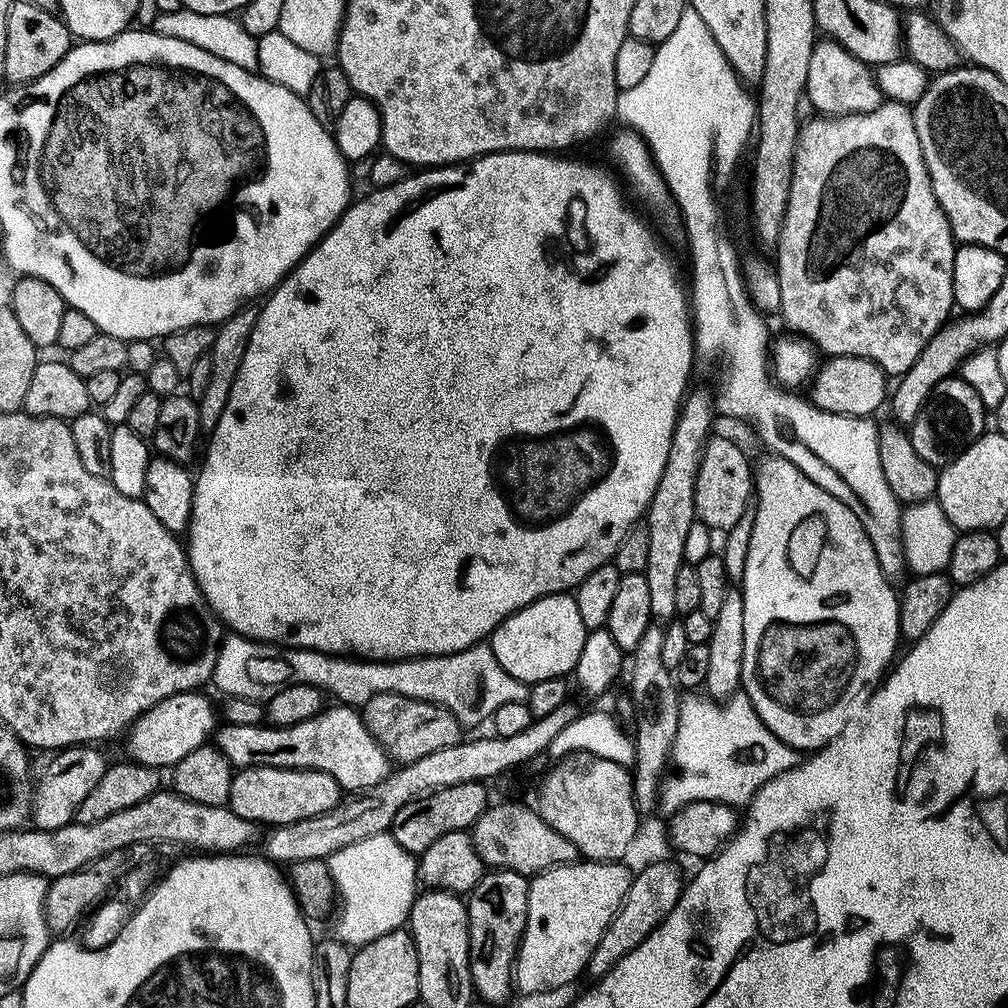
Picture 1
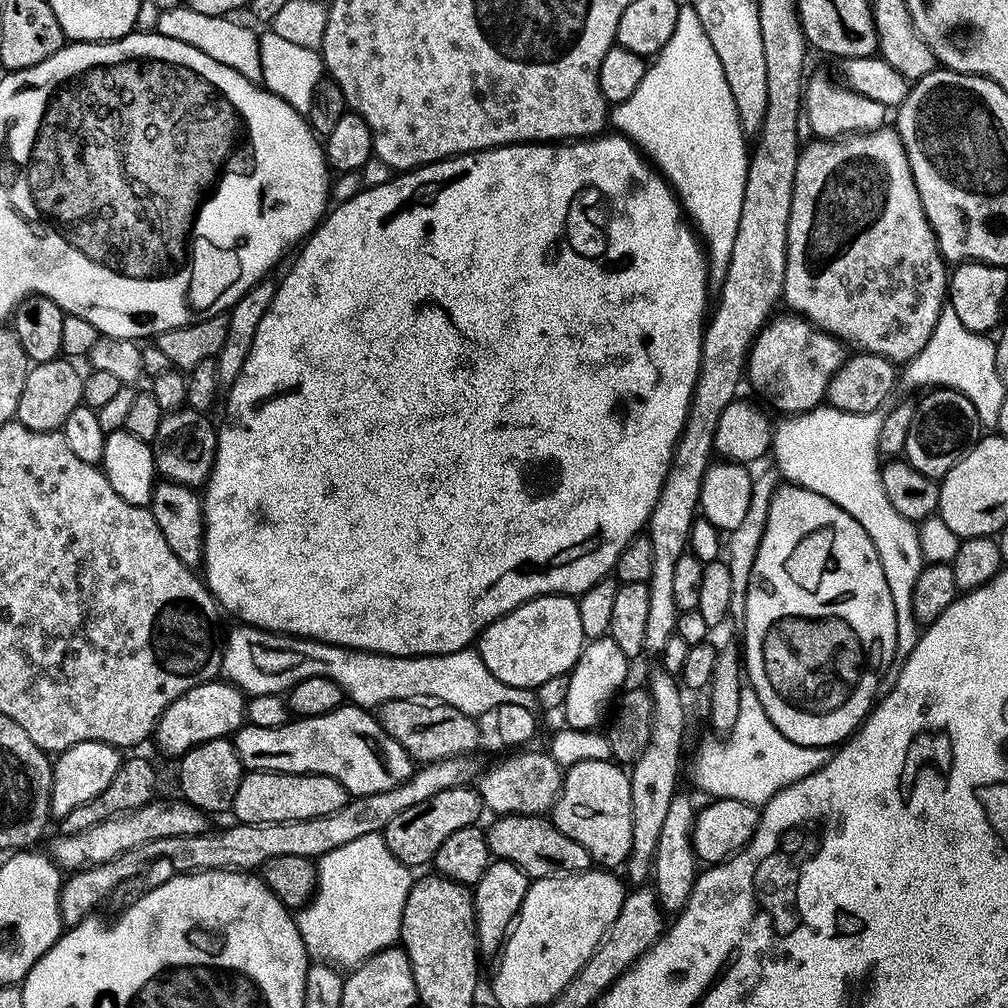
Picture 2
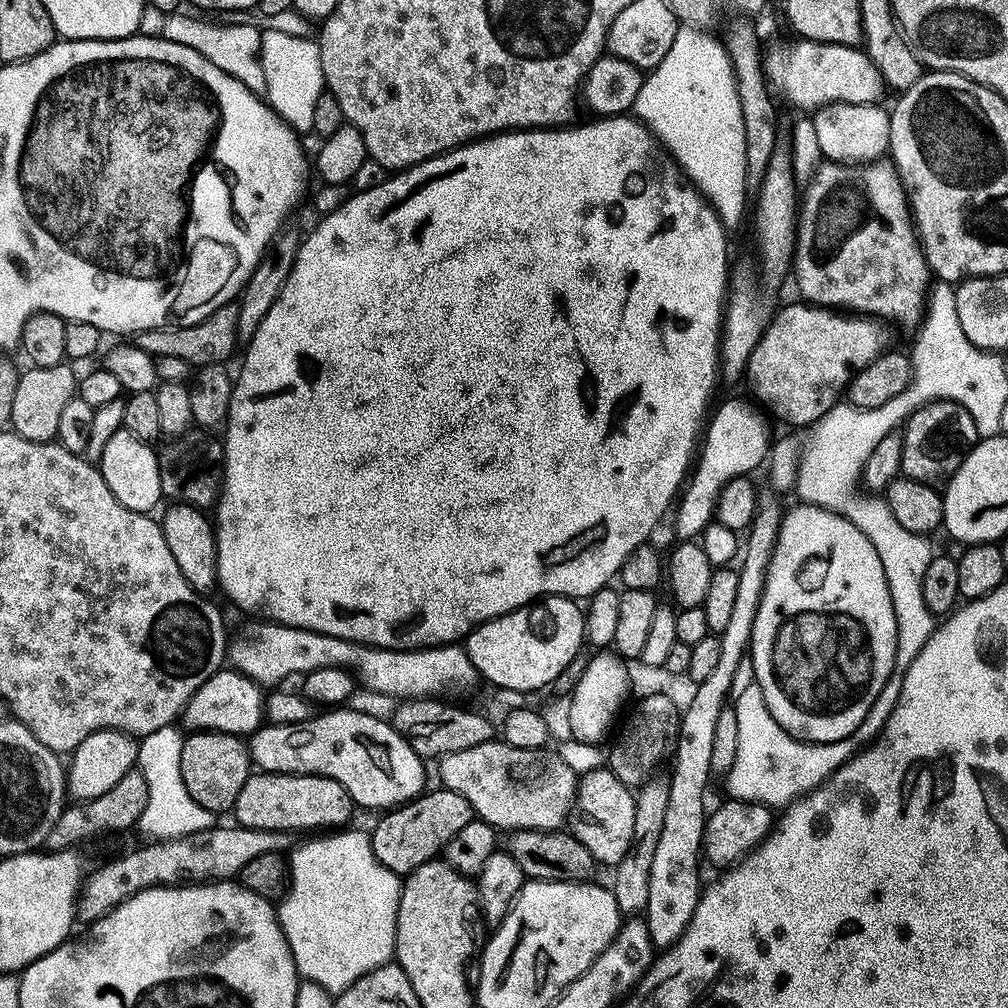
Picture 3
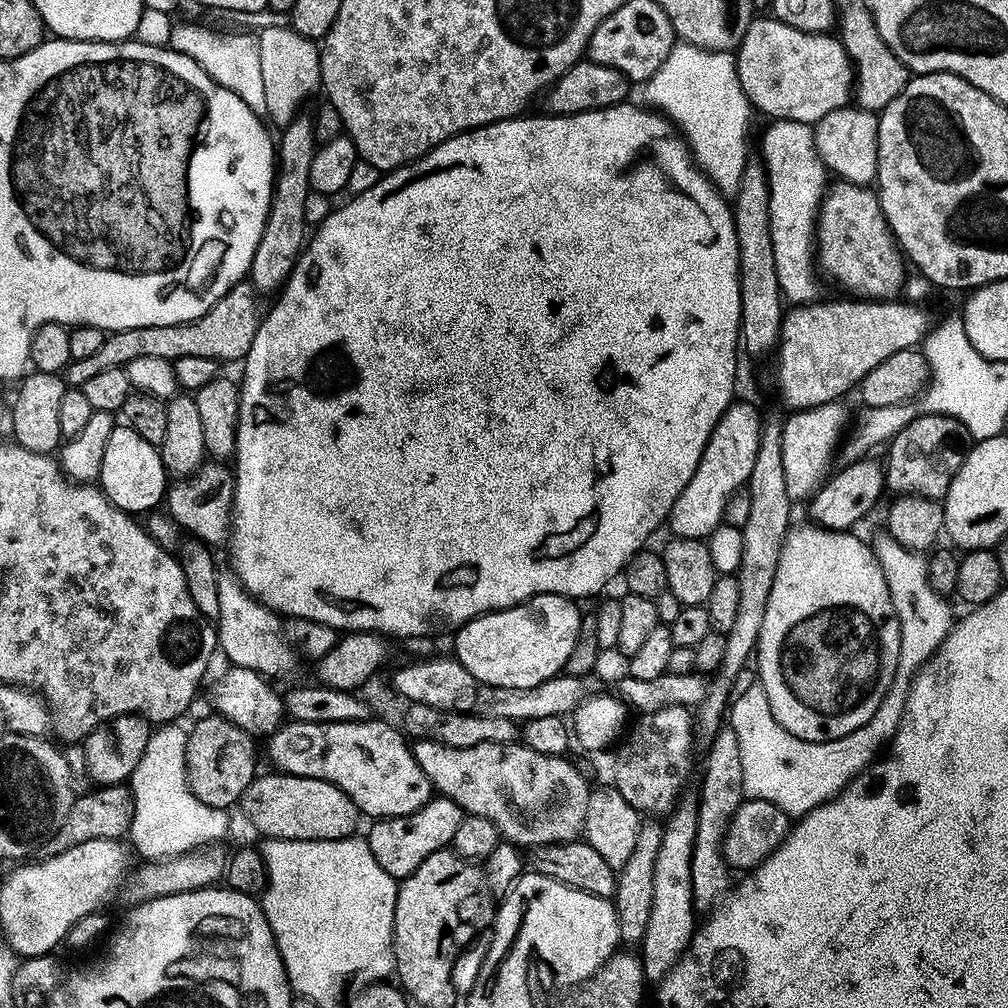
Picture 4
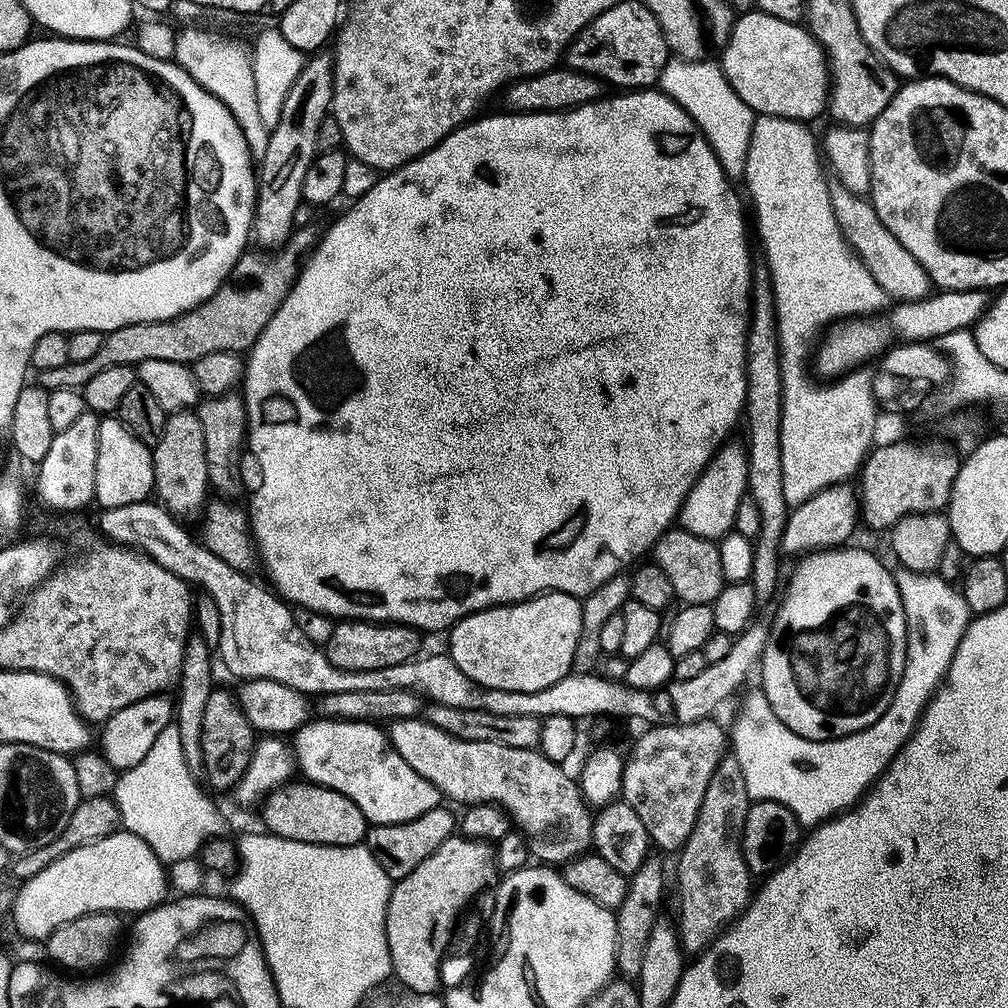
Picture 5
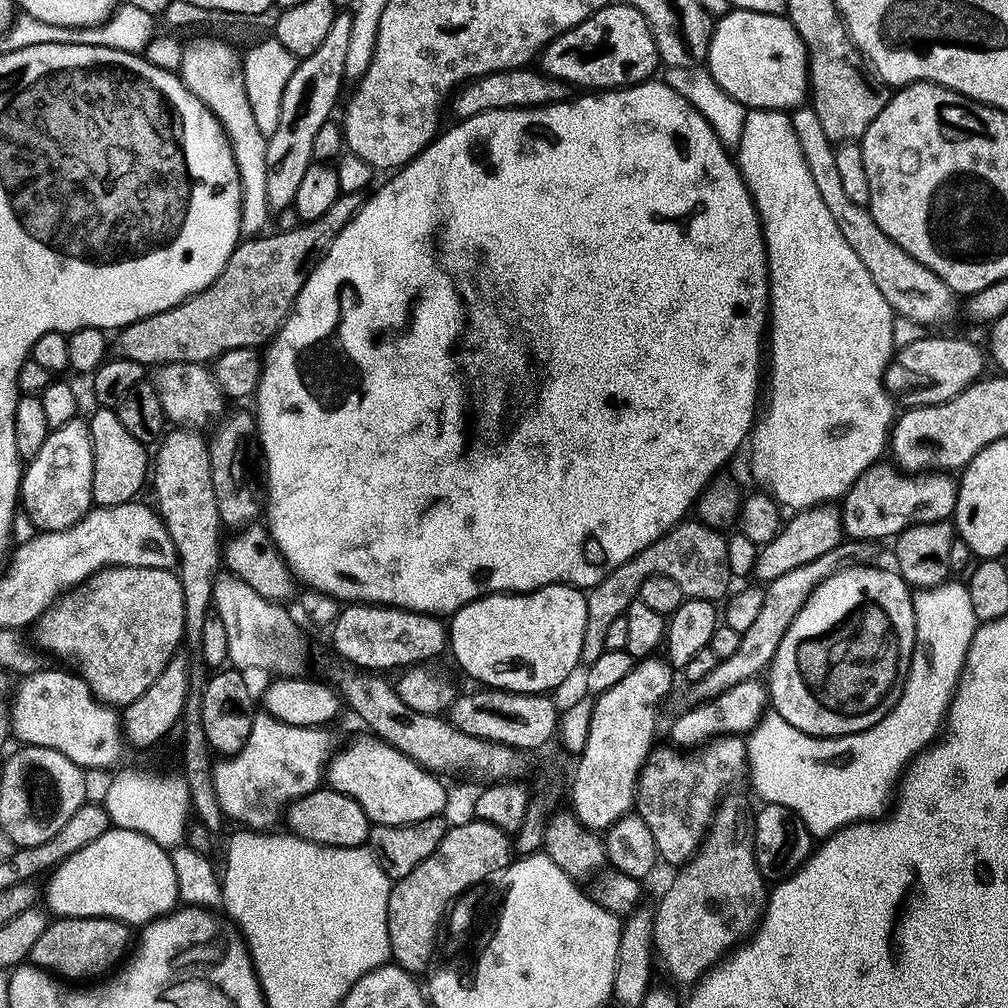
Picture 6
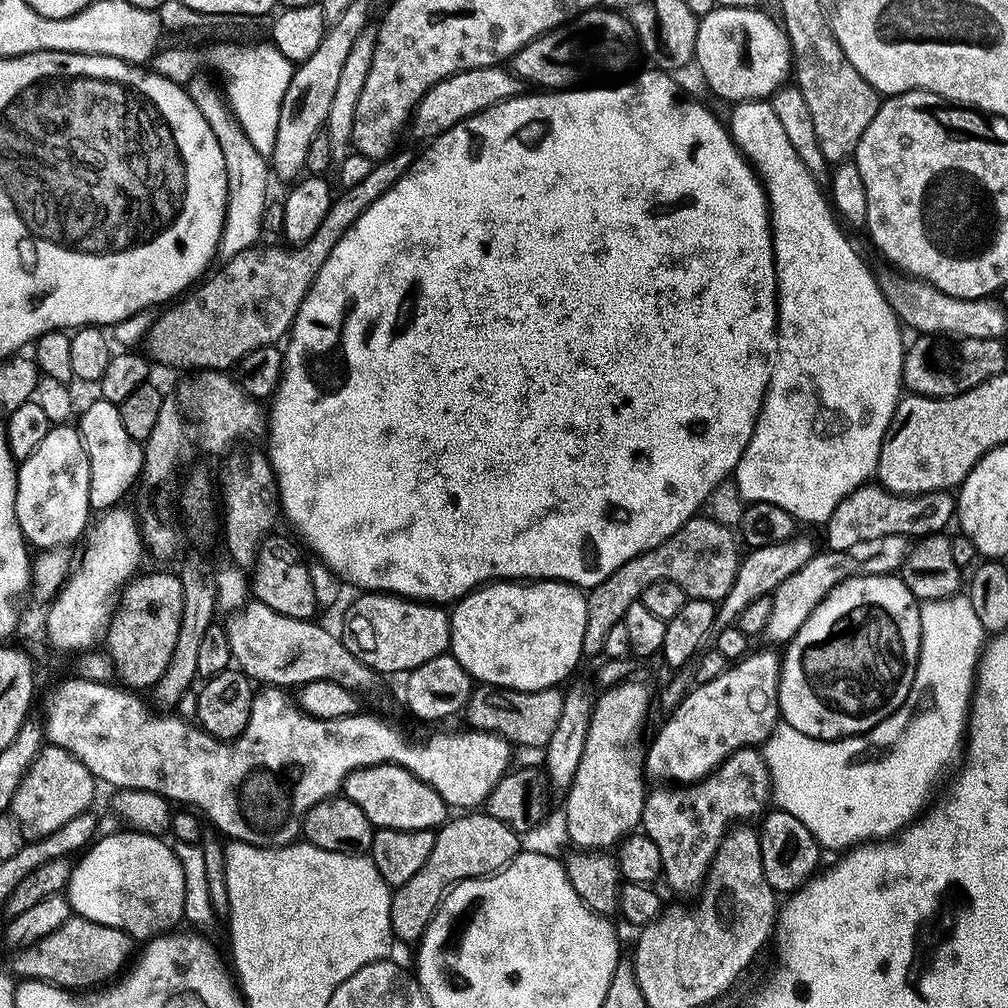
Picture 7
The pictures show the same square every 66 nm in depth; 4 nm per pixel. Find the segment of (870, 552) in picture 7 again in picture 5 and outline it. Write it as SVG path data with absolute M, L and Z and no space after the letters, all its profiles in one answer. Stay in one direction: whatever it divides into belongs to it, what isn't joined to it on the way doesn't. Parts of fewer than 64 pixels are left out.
M754 622L749 625L748 631L740 633L732 641L730 654L722 658L722 662L706 664L705 669L694 678L685 681L672 682L667 685L667 692L674 694L672 700L672 712L677 721L689 722L693 720L706 719L713 715L716 707L743 682L748 676L748 671L755 669L759 665L764 647L768 644L770 628L767 623L759 624Z

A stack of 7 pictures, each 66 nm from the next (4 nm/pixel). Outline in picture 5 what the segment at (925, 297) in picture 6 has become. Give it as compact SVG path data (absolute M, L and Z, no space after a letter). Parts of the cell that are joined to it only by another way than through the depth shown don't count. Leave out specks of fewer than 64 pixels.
M835 178L829 179L828 189L830 206L834 210L834 218L841 234L848 241L848 247L862 257L866 270L870 270L874 282L882 286L885 297L896 302L916 301L927 297L930 292L928 272L918 262L918 258L914 258L914 254L910 254L910 250L906 250L906 246L902 246L902 242L898 242L898 238L894 238L894 234L886 230L886 226L882 226L882 218L878 218L871 199L852 193Z

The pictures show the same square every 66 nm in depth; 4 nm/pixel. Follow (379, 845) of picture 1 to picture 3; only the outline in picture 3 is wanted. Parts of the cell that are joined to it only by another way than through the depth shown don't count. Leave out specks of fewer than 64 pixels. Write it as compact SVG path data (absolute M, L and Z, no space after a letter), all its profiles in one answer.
M336 830L322 840L308 840L290 852L290 879L287 892L279 901L276 916L292 951L296 971L328 992L345 992L370 970L389 963L396 950L396 919L402 880L378 860L367 831Z

